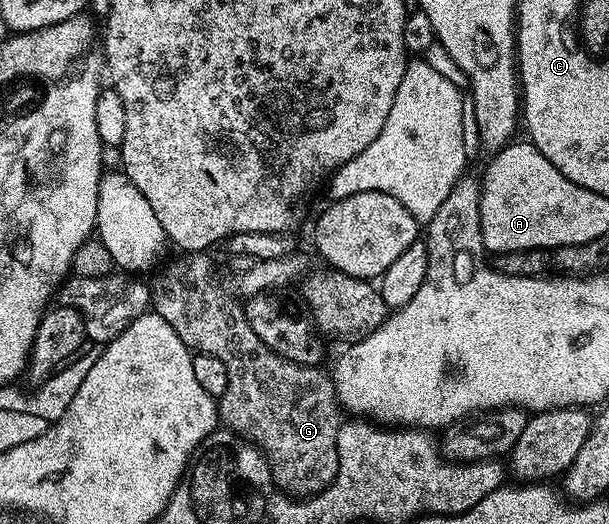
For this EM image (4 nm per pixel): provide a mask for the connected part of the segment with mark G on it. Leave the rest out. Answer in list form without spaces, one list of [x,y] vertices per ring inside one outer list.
[[[191,252],[178,257],[151,280],[151,308],[161,315],[171,330],[175,330],[175,334],[179,334],[179,338],[183,338],[190,350],[212,354],[227,366],[227,390],[223,390],[219,398],[220,423],[236,436],[260,448],[273,472],[273,483],[282,492],[288,492],[294,498],[322,492],[339,470],[337,435],[343,423],[343,409],[337,402],[332,375],[328,371],[320,372],[320,367],[311,364],[291,362],[263,346],[259,334],[255,334],[251,322],[247,322],[244,307],[232,295],[224,296],[220,286],[213,281],[213,264],[205,252]]]

